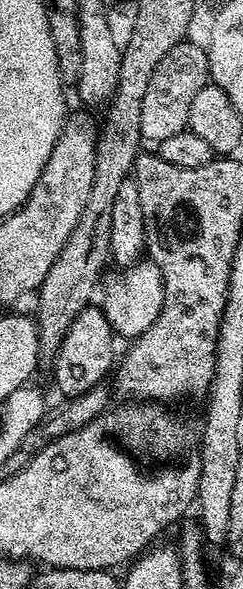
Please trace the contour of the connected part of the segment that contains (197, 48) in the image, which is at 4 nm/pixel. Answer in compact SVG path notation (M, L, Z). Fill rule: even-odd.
M185 39L170 47L166 59L154 67L150 87L146 87L146 99L142 99L141 138L145 142L158 143L162 139L170 139L170 135L185 132L188 129L190 103L209 81L208 50L203 44L195 45L192 39Z

